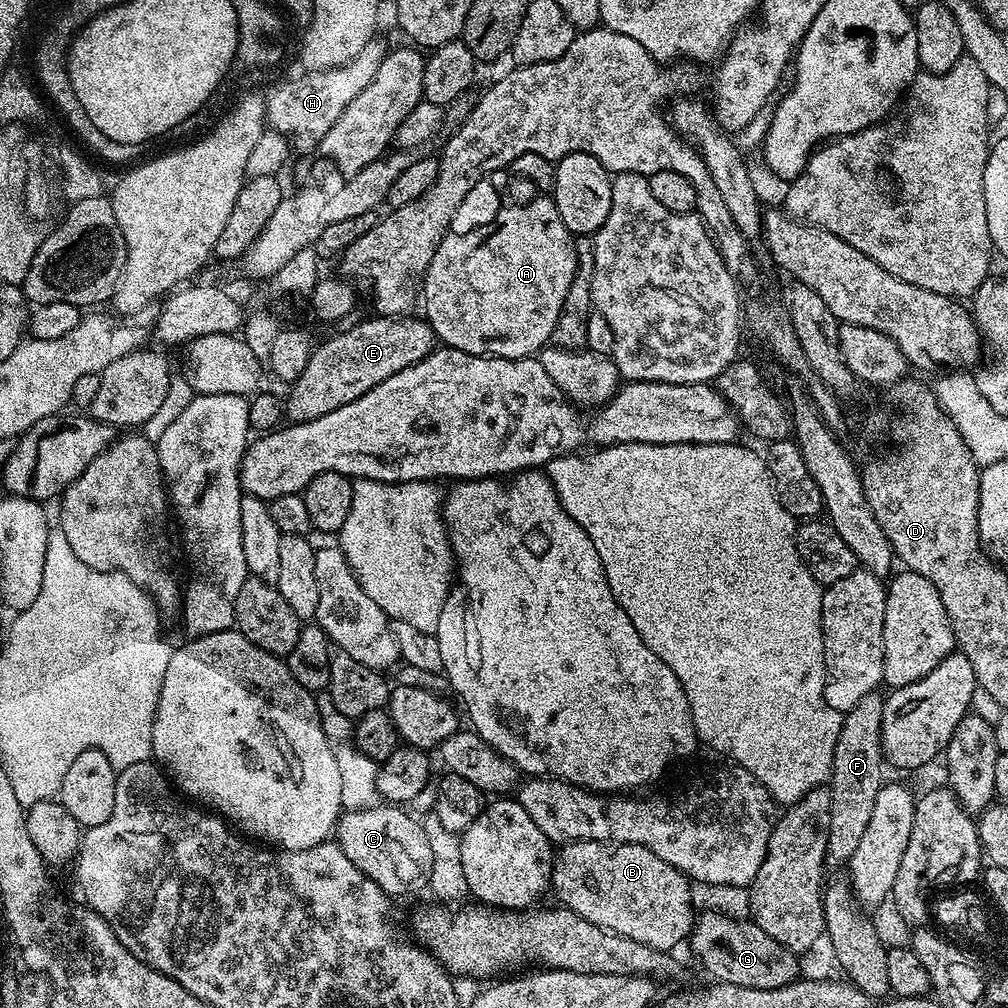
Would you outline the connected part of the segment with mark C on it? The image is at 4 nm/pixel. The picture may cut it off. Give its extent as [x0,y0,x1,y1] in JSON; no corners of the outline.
[334,802,434,898]

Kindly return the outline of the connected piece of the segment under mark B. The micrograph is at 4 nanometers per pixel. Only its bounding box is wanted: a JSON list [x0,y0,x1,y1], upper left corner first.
[551,840,697,952]

